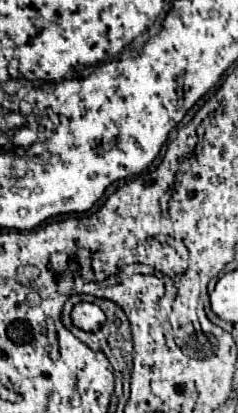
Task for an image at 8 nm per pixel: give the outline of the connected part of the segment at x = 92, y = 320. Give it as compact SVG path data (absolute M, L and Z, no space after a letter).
M77 303L71 311L71 319L73 325L83 329L83 331L99 331L101 325L105 323L105 313L95 305L95 303Z

